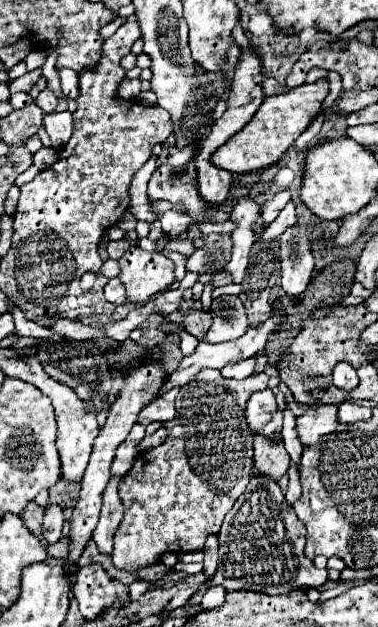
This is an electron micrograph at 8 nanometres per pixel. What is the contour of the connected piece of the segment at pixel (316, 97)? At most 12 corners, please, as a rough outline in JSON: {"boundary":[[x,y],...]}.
{"boundary":[[329,81],[265,97],[211,155],[231,173],[271,167],[323,109]]}

